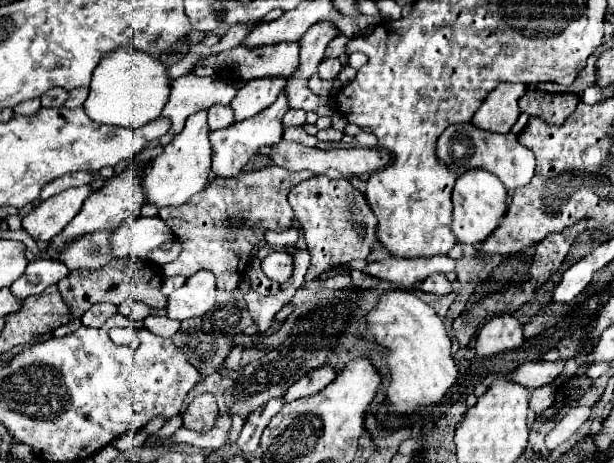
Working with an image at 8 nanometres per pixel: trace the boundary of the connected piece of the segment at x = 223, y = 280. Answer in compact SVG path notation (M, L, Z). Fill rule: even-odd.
M269 165L259 171L241 173L233 179L213 179L213 183L189 199L185 207L169 207L159 211L161 219L173 227L173 235L183 239L183 251L173 261L163 265L163 273L191 277L195 271L211 269L217 277L217 287L223 291L239 289L249 263L253 245L263 245L263 229L285 231L293 223L293 209L287 203L291 187L311 177L311 171L287 171L279 165Z

